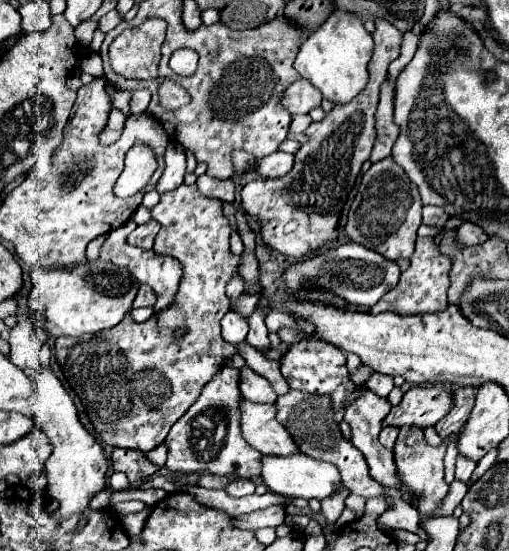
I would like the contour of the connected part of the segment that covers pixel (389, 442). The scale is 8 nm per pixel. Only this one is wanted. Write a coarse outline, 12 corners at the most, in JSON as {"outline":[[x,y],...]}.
{"outline":[[384,427],[380,443],[394,449],[398,427]]}

